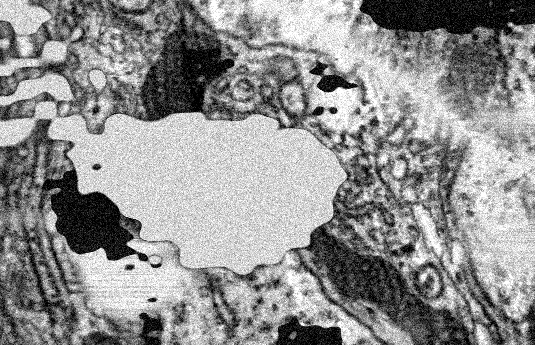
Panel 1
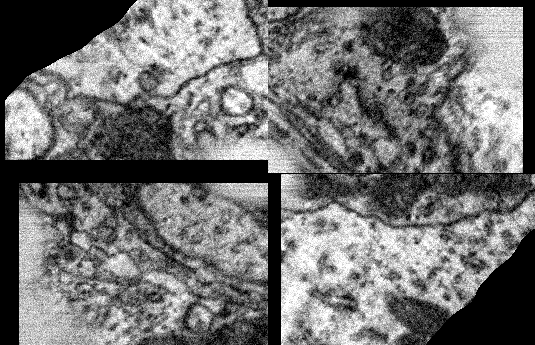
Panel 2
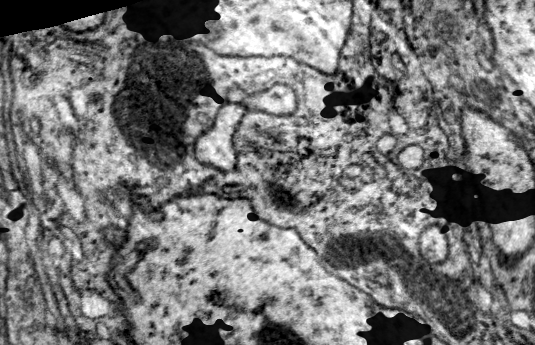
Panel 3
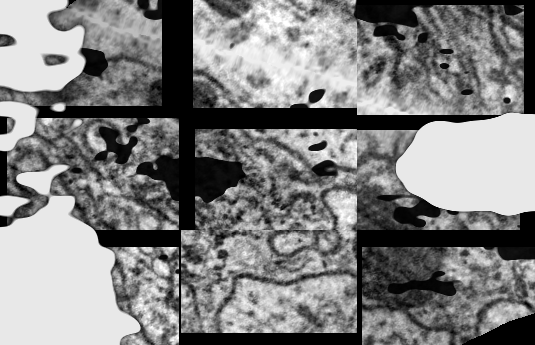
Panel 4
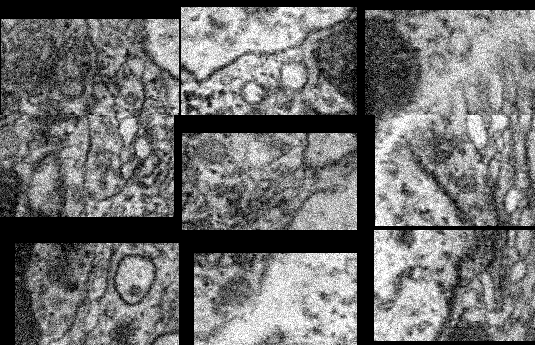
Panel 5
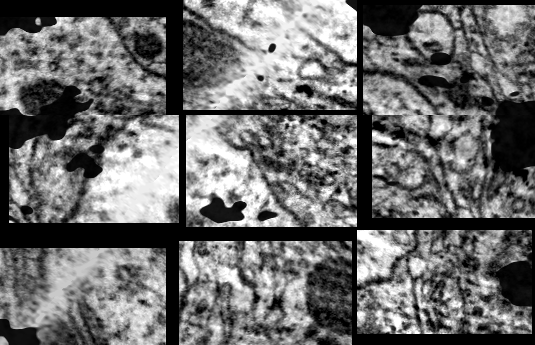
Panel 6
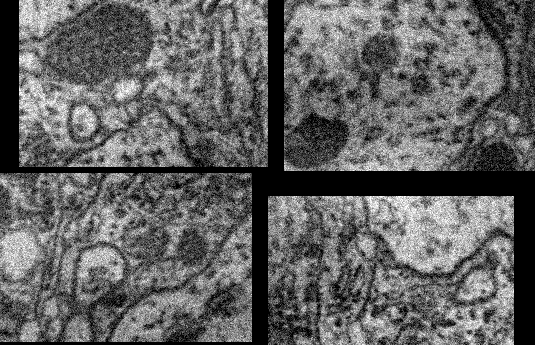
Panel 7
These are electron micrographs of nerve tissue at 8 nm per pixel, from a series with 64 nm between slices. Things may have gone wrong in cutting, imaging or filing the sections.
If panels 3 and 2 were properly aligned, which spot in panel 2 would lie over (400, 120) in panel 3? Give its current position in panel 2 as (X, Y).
(91, 239)

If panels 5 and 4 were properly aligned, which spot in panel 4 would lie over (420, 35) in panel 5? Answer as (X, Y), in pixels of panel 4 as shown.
(460, 272)

